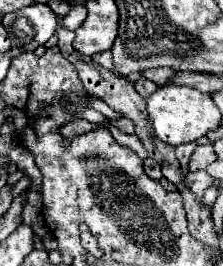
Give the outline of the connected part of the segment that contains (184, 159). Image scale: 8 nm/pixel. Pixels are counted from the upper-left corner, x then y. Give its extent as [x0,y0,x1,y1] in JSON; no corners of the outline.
[175,141,197,171]

